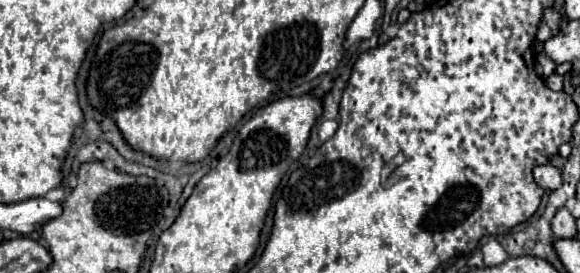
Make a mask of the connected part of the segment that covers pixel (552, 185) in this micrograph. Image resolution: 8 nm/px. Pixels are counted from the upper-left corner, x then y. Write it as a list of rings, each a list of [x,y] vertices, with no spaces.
[[[540,165],[534,169],[534,179],[546,191],[558,189],[560,187],[560,169],[556,169],[554,165]]]

